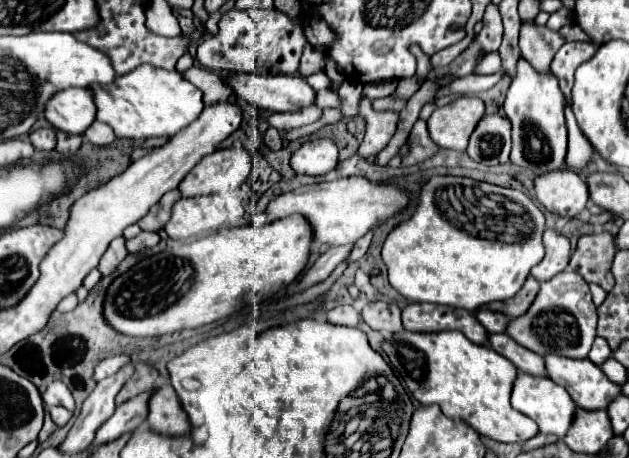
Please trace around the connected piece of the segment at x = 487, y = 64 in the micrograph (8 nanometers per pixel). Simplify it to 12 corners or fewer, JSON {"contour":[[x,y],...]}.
{"contour":[[490,52],[476,74],[492,74],[502,68],[500,52]]}

